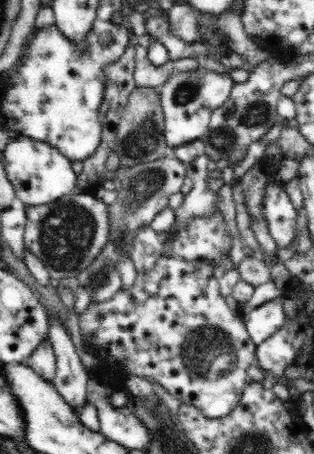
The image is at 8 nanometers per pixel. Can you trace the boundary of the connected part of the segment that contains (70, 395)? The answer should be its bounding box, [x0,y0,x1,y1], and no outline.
[49,316,88,416]

